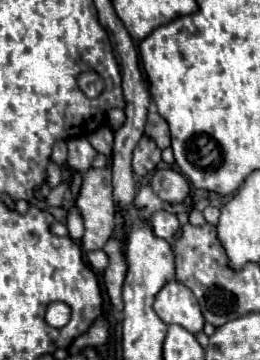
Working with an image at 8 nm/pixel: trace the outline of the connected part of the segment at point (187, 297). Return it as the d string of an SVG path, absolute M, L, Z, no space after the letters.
M170 281L162 287L156 295L154 311L166 325L176 323L194 335L204 327L204 317L194 293L178 281Z

